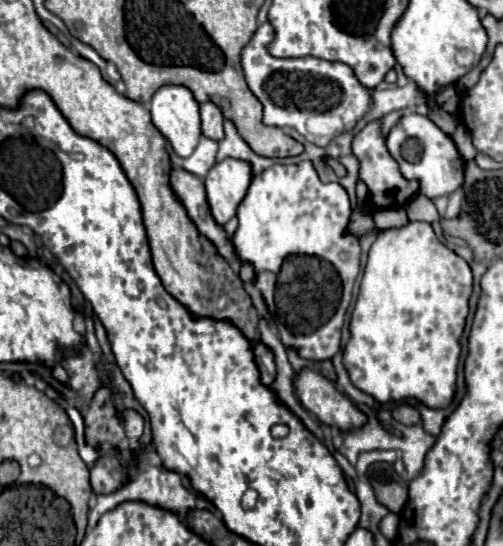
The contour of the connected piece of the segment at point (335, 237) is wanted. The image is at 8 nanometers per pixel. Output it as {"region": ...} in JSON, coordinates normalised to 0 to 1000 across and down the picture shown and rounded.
{"region":[[[614,293],[575,304],[547,300],[511,319],[471,385],[475,418],[459,436],[467,462],[479,476],[503,484],[507,524],[531,553],[563,630],[586,637],[594,652],[610,659],[654,659],[678,641],[678,597],[698,553],[698,527],[714,498],[718,469],[714,440],[686,429],[694,396],[698,377],[686,344],[670,333],[642,337]]]}

